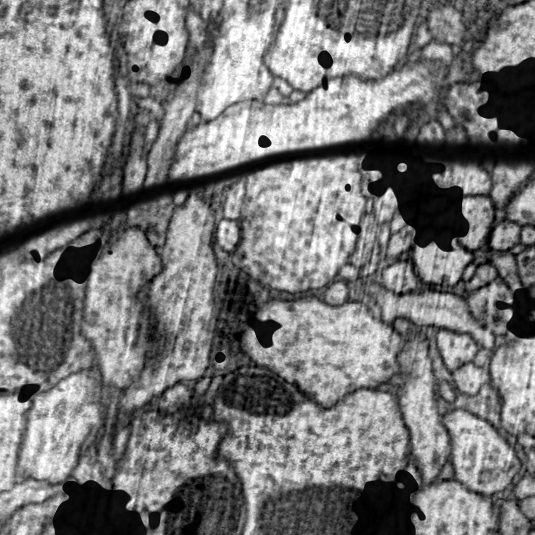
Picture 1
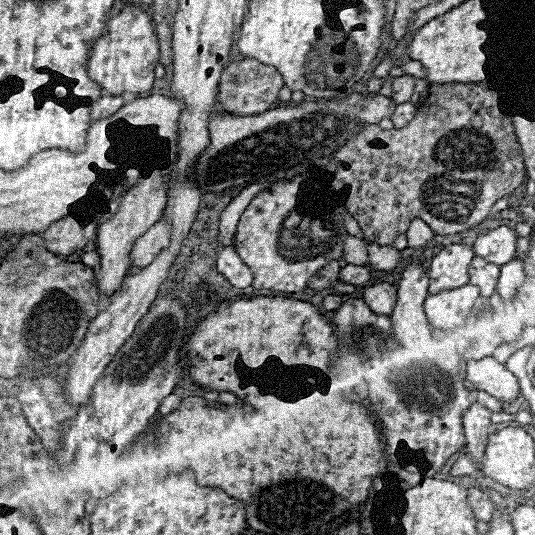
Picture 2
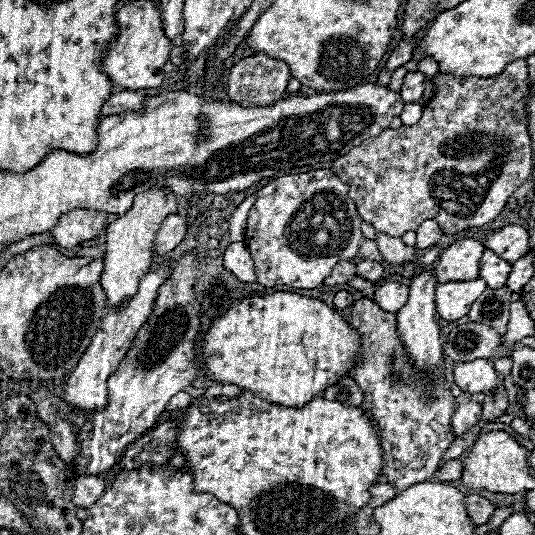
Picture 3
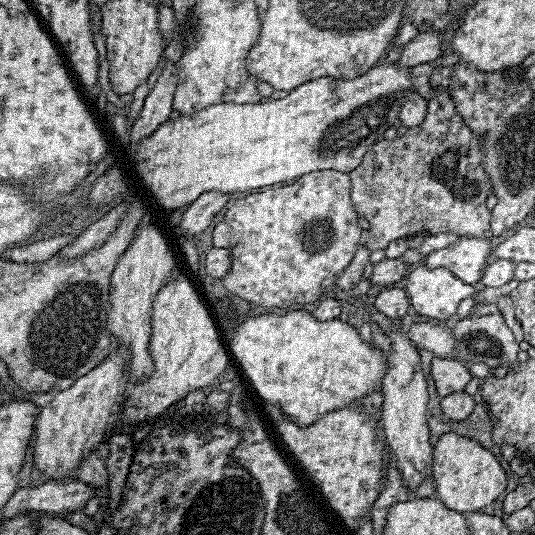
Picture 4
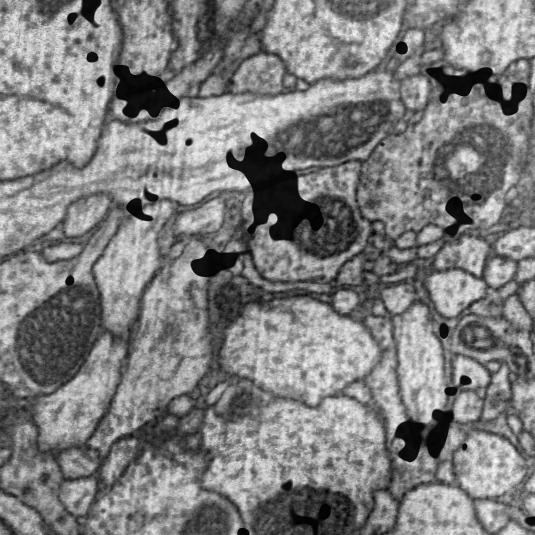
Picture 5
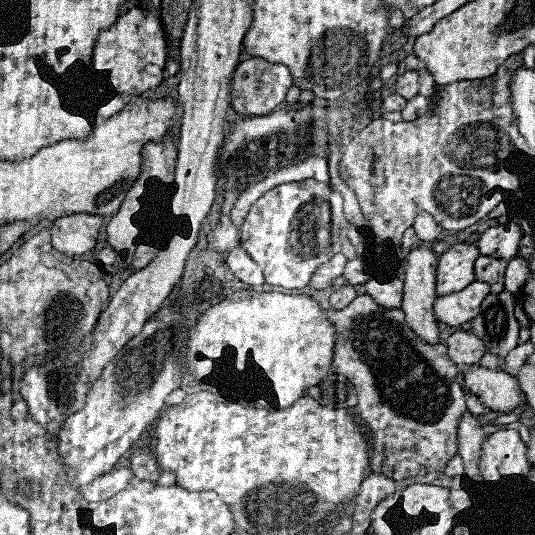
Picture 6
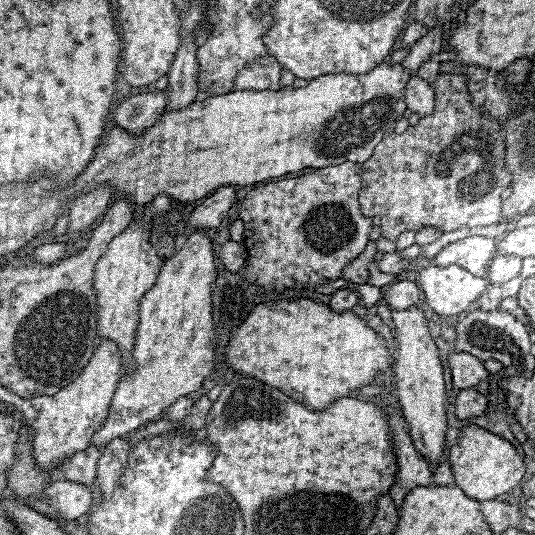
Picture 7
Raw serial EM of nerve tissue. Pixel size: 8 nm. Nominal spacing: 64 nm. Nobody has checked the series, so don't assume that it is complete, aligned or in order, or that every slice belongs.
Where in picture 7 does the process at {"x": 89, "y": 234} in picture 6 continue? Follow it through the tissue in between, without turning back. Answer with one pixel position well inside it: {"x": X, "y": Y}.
{"x": 86, "y": 210}

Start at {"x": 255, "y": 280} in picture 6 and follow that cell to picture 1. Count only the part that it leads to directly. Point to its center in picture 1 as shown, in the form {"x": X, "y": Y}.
{"x": 228, "y": 233}

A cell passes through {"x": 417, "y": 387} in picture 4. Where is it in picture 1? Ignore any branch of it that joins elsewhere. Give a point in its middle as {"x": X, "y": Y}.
{"x": 430, "y": 446}

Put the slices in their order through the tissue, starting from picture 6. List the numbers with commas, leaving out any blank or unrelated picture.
6, 2, 3, 5, 7, 4, 1

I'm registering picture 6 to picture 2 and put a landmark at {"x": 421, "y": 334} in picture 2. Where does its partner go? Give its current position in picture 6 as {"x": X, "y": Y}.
{"x": 429, "y": 328}

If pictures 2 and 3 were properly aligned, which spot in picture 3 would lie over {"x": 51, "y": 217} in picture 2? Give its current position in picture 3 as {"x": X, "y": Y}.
{"x": 60, "y": 214}

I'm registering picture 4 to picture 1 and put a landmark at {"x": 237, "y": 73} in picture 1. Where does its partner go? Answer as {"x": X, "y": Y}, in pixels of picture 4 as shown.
{"x": 213, "y": 76}

